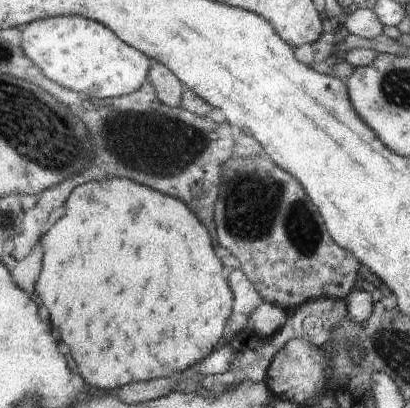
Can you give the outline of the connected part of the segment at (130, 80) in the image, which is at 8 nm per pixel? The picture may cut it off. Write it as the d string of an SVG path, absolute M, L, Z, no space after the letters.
M58 16L26 26L20 48L38 68L42 68L50 80L64 88L104 99L140 91L149 79L150 68L155 62L146 53L122 42L104 24L82 16Z

